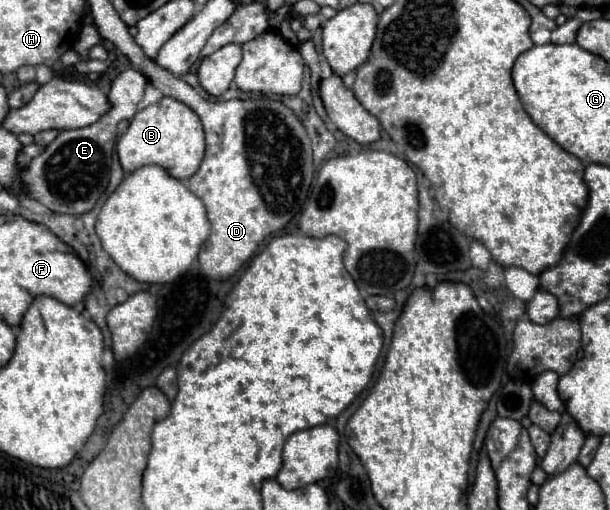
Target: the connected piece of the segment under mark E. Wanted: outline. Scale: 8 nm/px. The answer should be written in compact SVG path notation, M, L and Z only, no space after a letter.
M129 68L121 72L109 90L109 102L113 108L99 122L87 128L61 130L57 138L47 146L47 150L37 158L33 158L31 164L27 164L27 168L21 174L23 186L27 188L27 196L39 200L41 204L45 204L49 210L57 214L79 216L89 212L109 184L111 154L117 140L117 124L121 120L135 116L145 86L147 86L147 78L137 68Z

